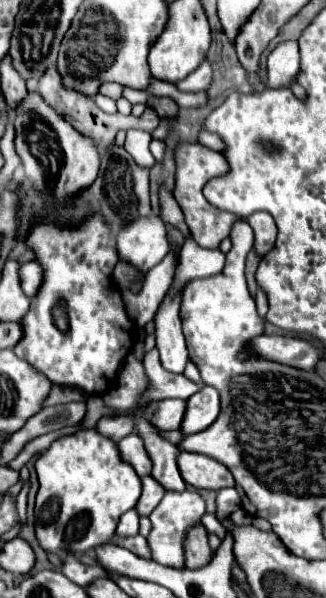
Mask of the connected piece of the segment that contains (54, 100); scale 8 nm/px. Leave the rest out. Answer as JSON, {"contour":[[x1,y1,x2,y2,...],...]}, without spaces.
{"contour":[[56,65,48,67,48,69,42,73,40,83,38,83,38,91,40,91,40,95,42,95,56,111,62,111,62,115,66,117,66,121,70,121,74,127,78,127,78,131,82,131,84,135,90,133,90,135,98,141,98,145,110,145,110,143,114,141,118,129,130,129,130,127,134,127,134,129,142,129,142,131,152,133,152,131,158,127,158,121,160,121,158,113,154,113,150,107,146,107,146,111,144,111,140,117,120,115,120,113,106,115,104,111,98,109,98,105,94,103,92,97,82,95,82,93,78,93,78,91,74,91,74,89,68,89,68,87,64,85,64,79,62,79,62,75,58,73,58,67,56,67]]}

